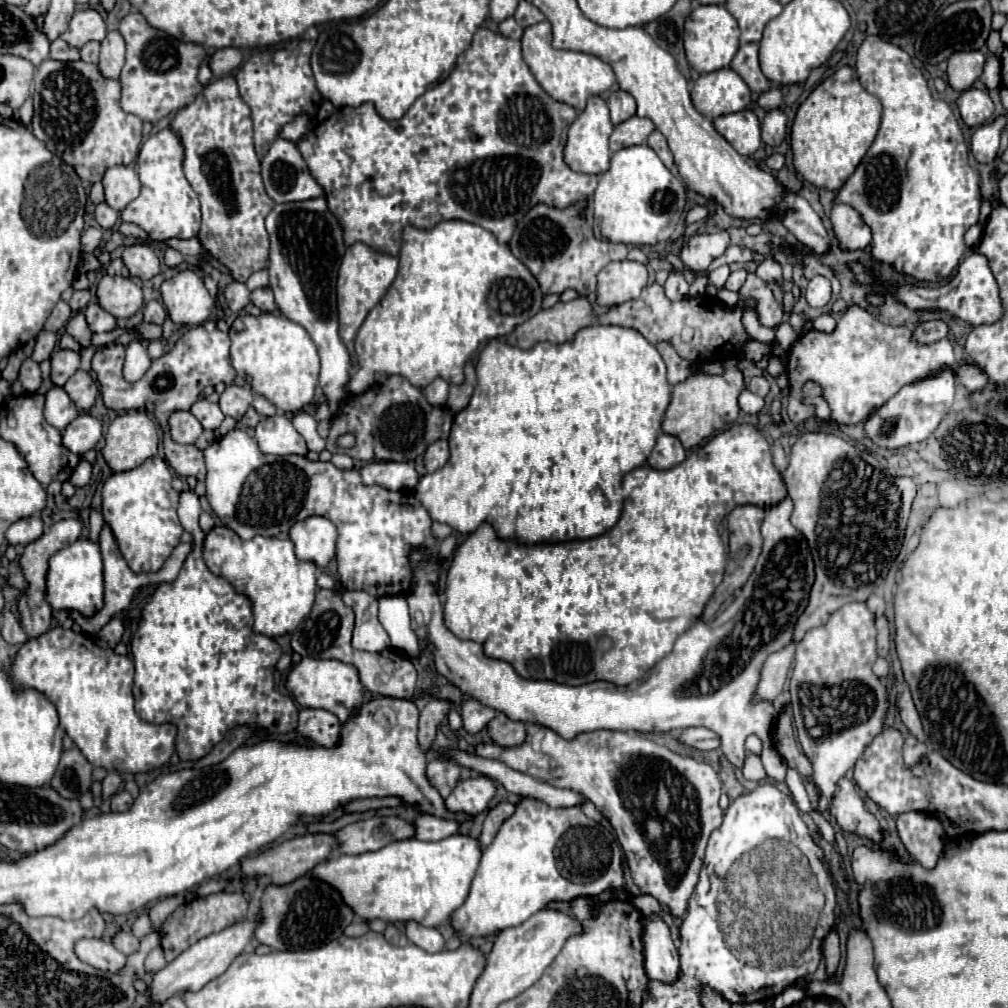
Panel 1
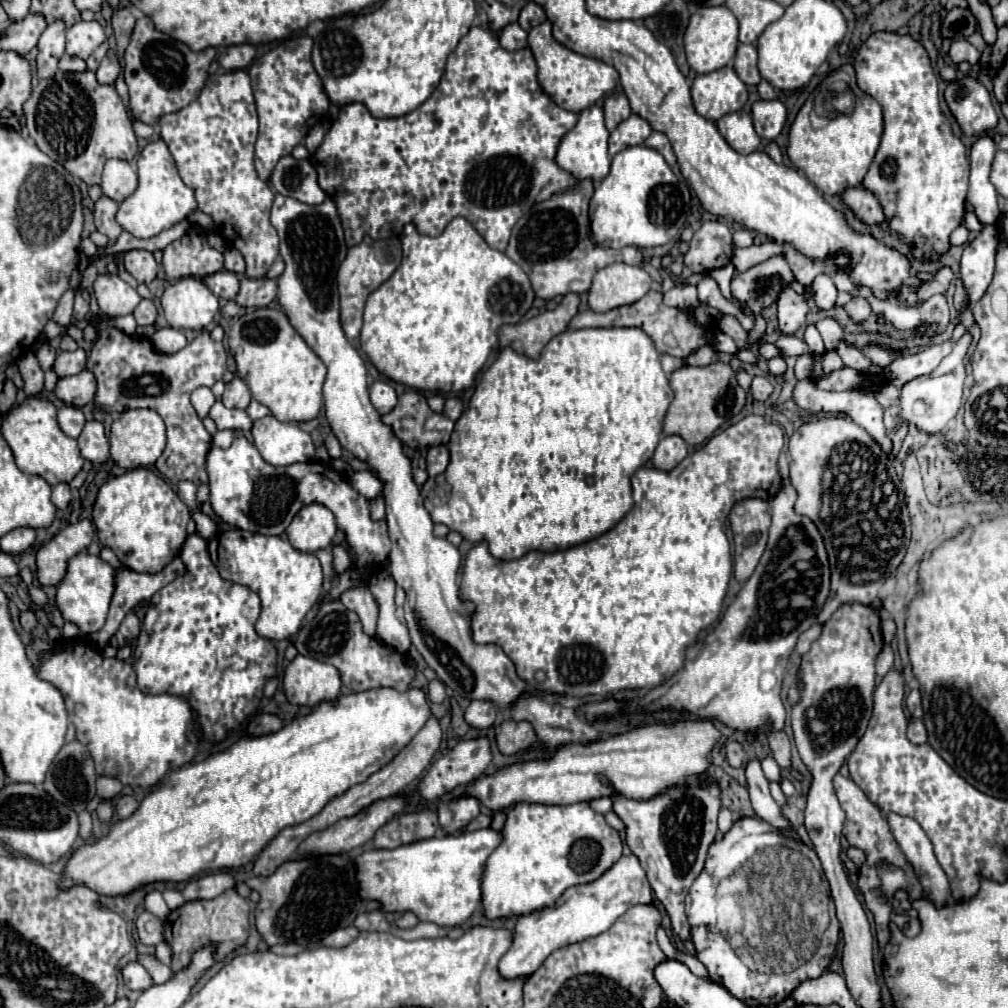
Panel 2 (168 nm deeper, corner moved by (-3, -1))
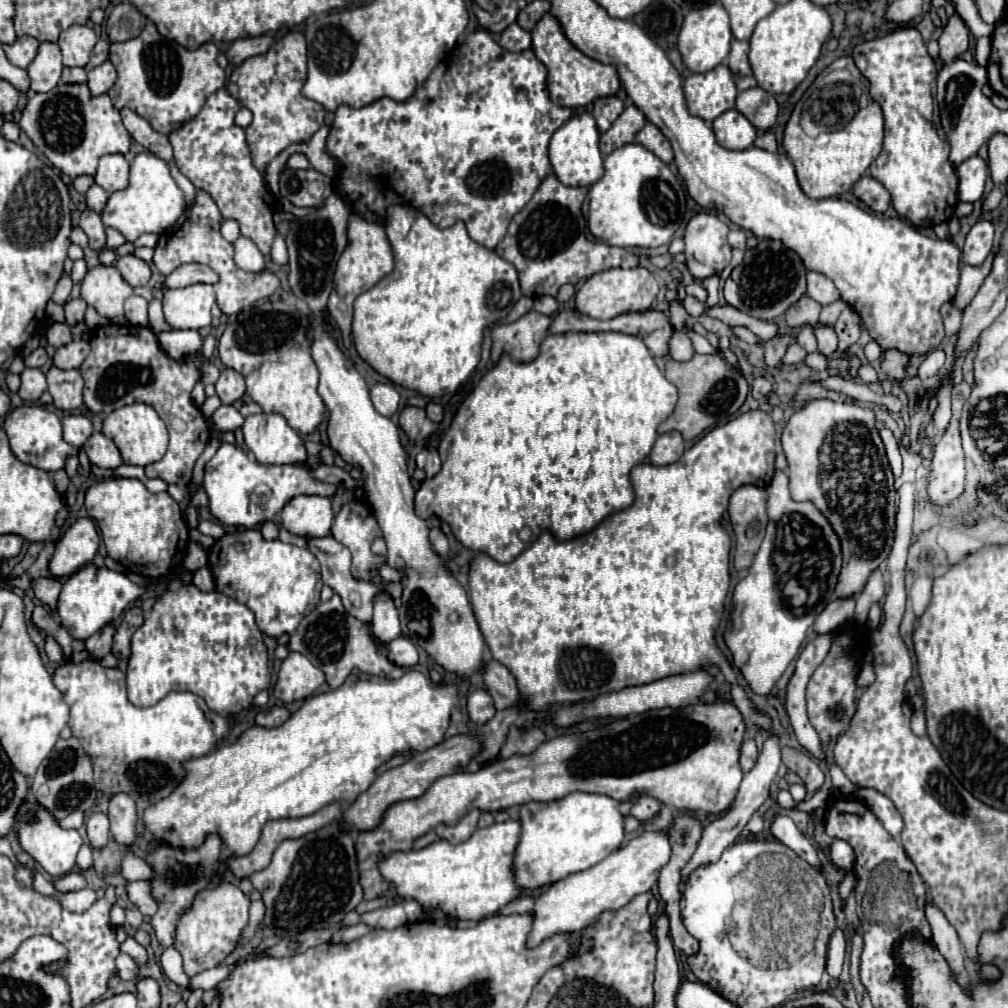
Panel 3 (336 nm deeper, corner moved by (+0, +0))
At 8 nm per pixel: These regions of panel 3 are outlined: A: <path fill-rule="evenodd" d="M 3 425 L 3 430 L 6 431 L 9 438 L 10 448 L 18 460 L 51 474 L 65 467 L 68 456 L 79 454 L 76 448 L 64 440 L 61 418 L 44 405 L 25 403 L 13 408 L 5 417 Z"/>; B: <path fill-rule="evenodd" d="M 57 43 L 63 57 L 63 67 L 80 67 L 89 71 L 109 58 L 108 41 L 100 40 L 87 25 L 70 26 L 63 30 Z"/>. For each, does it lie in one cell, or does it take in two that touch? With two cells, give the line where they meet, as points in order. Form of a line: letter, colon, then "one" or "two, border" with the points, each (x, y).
A: one
B: two, border (100, 40), (92, 48), (85, 67)

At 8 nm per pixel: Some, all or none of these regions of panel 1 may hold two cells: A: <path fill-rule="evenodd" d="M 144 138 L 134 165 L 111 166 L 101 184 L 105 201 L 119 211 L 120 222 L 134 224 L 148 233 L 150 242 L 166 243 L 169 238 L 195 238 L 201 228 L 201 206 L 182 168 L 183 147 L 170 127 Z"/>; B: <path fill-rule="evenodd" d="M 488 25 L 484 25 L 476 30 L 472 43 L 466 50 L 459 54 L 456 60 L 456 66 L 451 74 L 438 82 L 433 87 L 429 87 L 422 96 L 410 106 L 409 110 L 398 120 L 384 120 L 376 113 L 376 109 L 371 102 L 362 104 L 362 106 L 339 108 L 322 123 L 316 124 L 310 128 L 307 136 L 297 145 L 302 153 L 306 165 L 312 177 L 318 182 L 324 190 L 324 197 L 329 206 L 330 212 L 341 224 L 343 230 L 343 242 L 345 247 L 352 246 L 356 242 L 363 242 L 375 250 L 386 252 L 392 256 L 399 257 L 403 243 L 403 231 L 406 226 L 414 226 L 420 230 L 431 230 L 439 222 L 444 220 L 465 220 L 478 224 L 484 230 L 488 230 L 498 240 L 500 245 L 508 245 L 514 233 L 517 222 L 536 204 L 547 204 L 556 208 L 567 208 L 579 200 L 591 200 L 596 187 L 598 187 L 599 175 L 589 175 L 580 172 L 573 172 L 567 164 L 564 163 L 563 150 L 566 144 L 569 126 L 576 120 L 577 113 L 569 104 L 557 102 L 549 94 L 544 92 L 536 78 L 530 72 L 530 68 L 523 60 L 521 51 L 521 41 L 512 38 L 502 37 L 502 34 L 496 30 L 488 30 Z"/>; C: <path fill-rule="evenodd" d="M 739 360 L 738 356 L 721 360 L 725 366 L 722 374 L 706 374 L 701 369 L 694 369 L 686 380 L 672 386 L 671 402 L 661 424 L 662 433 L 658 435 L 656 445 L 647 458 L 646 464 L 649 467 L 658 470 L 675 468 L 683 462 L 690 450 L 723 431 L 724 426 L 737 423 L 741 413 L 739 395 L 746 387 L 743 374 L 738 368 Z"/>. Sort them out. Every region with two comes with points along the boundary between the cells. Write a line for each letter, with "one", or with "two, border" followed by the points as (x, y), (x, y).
A: two, border (135, 165), (140, 183), (139, 193), (119, 211)
B: one
C: two, border (662, 432), (674, 435), (688, 451)

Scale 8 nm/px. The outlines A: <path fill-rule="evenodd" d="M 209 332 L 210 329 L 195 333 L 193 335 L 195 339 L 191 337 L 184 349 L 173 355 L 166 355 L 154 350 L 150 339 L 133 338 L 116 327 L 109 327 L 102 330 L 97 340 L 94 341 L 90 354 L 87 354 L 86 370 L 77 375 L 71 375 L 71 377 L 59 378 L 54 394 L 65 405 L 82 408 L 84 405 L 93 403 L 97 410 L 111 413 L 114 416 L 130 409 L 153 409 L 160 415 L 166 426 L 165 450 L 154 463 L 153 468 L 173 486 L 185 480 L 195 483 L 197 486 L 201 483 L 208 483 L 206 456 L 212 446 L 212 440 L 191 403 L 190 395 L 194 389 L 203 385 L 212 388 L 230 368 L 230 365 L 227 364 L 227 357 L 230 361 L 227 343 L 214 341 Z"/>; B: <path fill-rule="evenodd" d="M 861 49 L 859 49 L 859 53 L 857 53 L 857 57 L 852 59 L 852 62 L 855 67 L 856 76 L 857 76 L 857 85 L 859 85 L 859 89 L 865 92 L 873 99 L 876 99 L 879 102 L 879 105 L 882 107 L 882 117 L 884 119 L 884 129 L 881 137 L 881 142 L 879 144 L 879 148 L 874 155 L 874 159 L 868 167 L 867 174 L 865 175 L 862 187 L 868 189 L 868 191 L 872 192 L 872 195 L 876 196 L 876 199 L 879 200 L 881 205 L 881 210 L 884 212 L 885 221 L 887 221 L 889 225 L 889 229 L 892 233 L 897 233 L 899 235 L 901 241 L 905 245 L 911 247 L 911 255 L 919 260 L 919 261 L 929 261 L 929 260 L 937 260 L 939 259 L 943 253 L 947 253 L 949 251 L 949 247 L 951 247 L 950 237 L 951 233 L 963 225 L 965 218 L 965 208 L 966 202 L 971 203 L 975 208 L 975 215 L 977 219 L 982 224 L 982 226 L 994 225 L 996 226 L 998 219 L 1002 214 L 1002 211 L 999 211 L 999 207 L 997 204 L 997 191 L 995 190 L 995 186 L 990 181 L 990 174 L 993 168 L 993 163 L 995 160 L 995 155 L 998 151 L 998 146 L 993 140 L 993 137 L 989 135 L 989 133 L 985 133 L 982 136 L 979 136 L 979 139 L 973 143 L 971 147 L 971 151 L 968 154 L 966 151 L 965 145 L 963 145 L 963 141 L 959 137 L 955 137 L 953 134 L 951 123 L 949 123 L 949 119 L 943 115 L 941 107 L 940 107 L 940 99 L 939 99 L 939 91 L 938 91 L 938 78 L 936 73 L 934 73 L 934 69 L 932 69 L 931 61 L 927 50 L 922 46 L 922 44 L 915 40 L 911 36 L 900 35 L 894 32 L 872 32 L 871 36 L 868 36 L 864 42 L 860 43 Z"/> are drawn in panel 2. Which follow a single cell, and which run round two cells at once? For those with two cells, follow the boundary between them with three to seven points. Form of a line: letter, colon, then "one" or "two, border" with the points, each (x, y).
A: two, border (86, 370), (92, 372), (96, 383), (93, 402)
B: two, border (968, 154), (969, 176), (966, 201)

